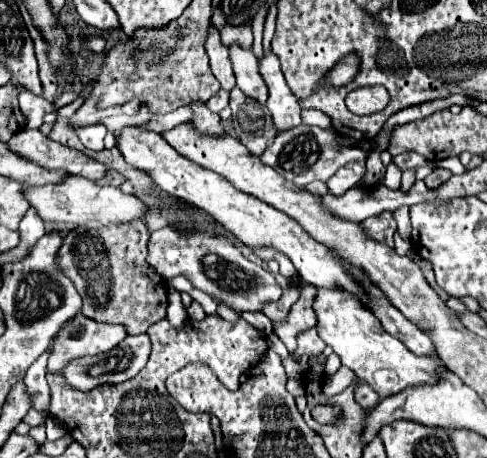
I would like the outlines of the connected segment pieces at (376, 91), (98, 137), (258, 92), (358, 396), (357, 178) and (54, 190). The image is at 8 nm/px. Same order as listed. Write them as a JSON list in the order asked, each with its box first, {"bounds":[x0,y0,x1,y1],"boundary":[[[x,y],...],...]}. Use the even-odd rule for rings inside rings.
[{"bounds":[345,86,390,115],"boundary":[[[383,86],[362,87],[350,92],[345,104],[357,115],[370,115],[381,112],[390,101],[388,91]]]},{"bounds":[77,124,107,150],"boundary":[[[93,124],[93,126],[85,126],[77,130],[79,140],[91,148],[91,150],[103,150],[103,138],[107,134],[107,128],[103,124]]]},{"bounds":[229,46,269,104],"boundary":[[[231,46],[229,54],[231,54],[237,86],[241,88],[241,92],[249,98],[255,98],[259,104],[265,104],[269,92],[267,92],[267,84],[259,74],[259,64],[253,52],[241,50],[239,46]]]},{"bounds":[355,380,379,410],"boundary":[[[355,380],[355,402],[363,408],[363,410],[369,410],[373,408],[377,402],[379,402],[379,396],[375,394],[375,390],[371,390],[371,386],[367,386],[365,382],[361,380]]]},{"bounds":[327,162,365,196],"boundary":[[[351,162],[351,164],[339,168],[337,174],[327,180],[329,192],[335,196],[345,194],[349,188],[353,188],[357,182],[361,182],[363,174],[365,174],[365,162]]]},{"bounds":[23,174,147,226],"boundary":[[[67,174],[67,182],[59,182],[59,186],[25,186],[23,196],[47,226],[83,226],[89,220],[99,220],[101,224],[121,224],[145,218],[147,212],[147,206],[139,198],[123,194],[115,186],[97,186],[93,180],[85,180],[73,174]]]}]

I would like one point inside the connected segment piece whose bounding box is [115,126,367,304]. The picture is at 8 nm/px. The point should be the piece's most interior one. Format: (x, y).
(256, 224)

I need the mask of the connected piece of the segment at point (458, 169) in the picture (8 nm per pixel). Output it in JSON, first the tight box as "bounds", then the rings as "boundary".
{"bounds":[436,156,465,174],"boundary":[[[451,156],[443,160],[438,160],[436,162],[436,167],[448,169],[452,174],[462,174],[465,171],[465,168],[460,162],[458,156]]]}

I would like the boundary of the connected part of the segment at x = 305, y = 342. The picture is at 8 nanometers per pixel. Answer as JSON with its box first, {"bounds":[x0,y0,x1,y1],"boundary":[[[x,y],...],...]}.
{"bounds":[297,330,325,356],"boundary":[[[307,330],[303,334],[299,334],[297,338],[297,354],[299,356],[315,356],[315,354],[321,354],[325,350],[325,342],[319,338],[317,330]]]}

